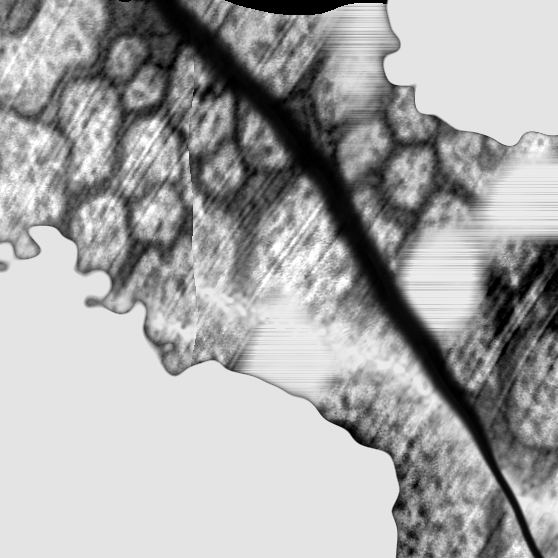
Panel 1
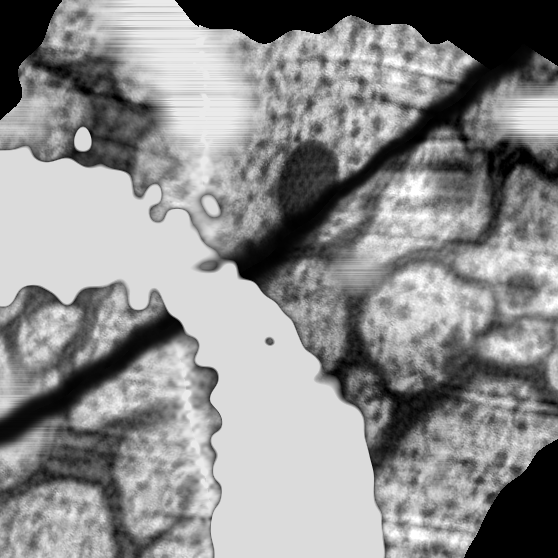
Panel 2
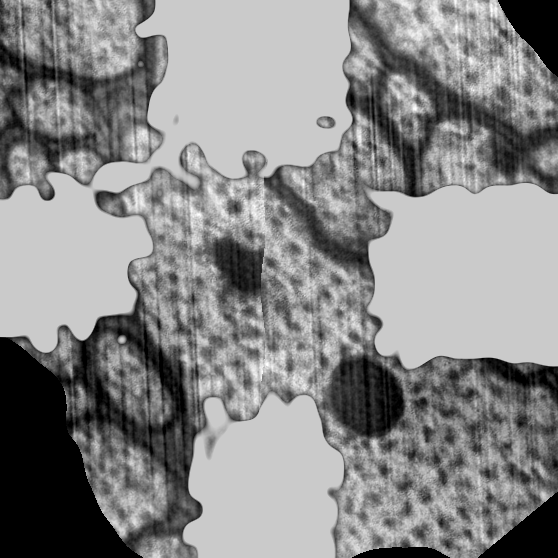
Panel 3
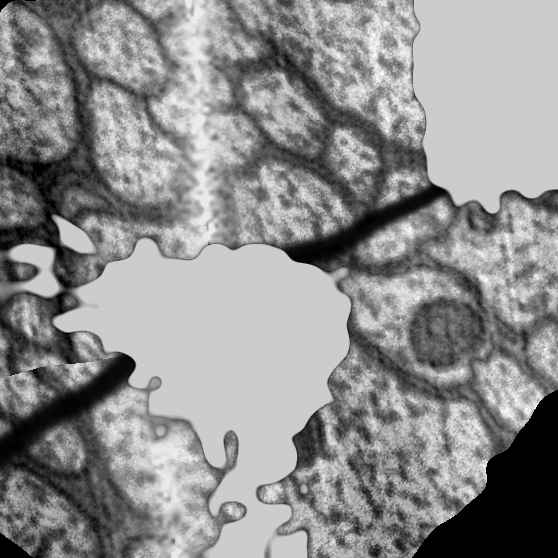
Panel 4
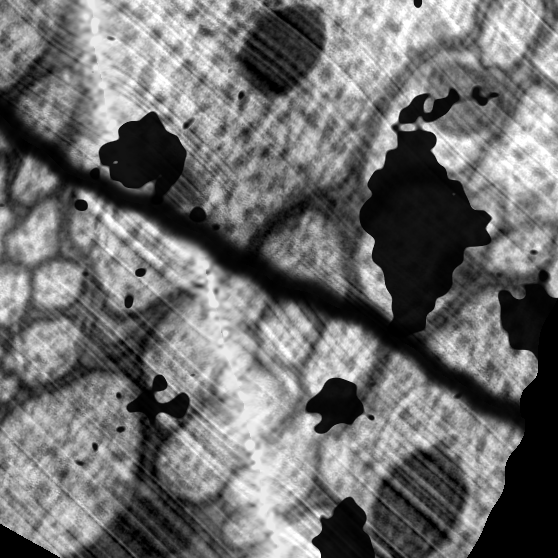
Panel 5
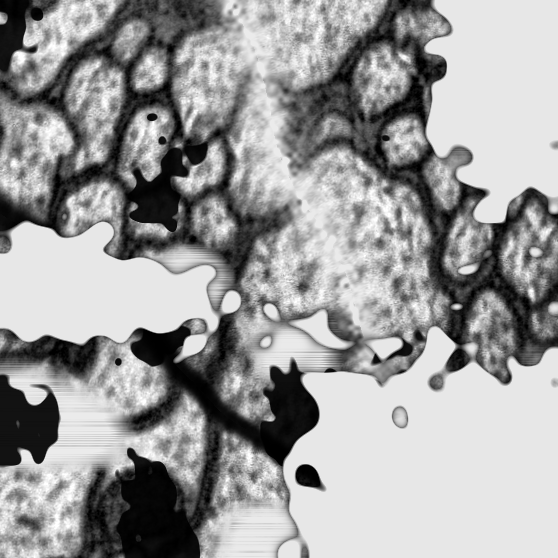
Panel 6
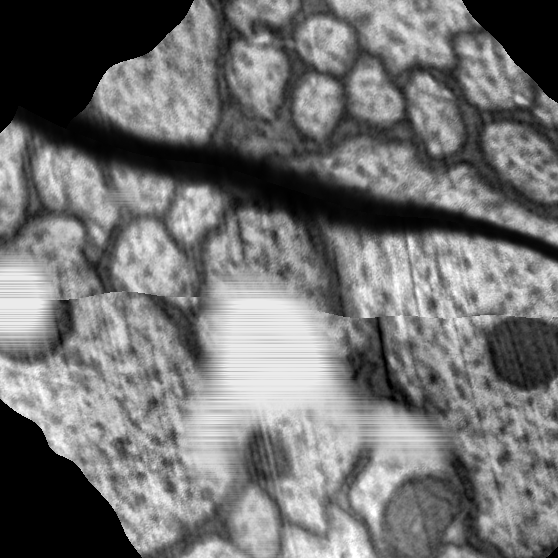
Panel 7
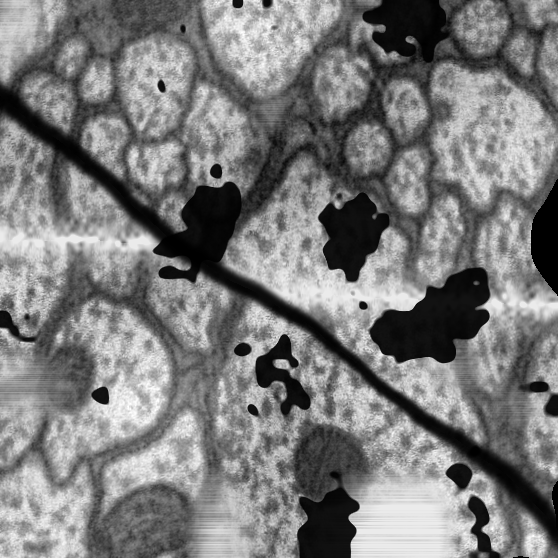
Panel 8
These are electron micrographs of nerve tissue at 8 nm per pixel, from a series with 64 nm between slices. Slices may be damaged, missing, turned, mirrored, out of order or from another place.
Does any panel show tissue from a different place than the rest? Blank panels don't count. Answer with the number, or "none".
none

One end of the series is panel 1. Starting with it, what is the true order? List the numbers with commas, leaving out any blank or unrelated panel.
1, 2, 3, 4, 5, 6, 7, 8

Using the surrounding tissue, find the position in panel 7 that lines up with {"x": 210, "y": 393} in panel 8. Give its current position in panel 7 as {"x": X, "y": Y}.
{"x": 388, "y": 376}

